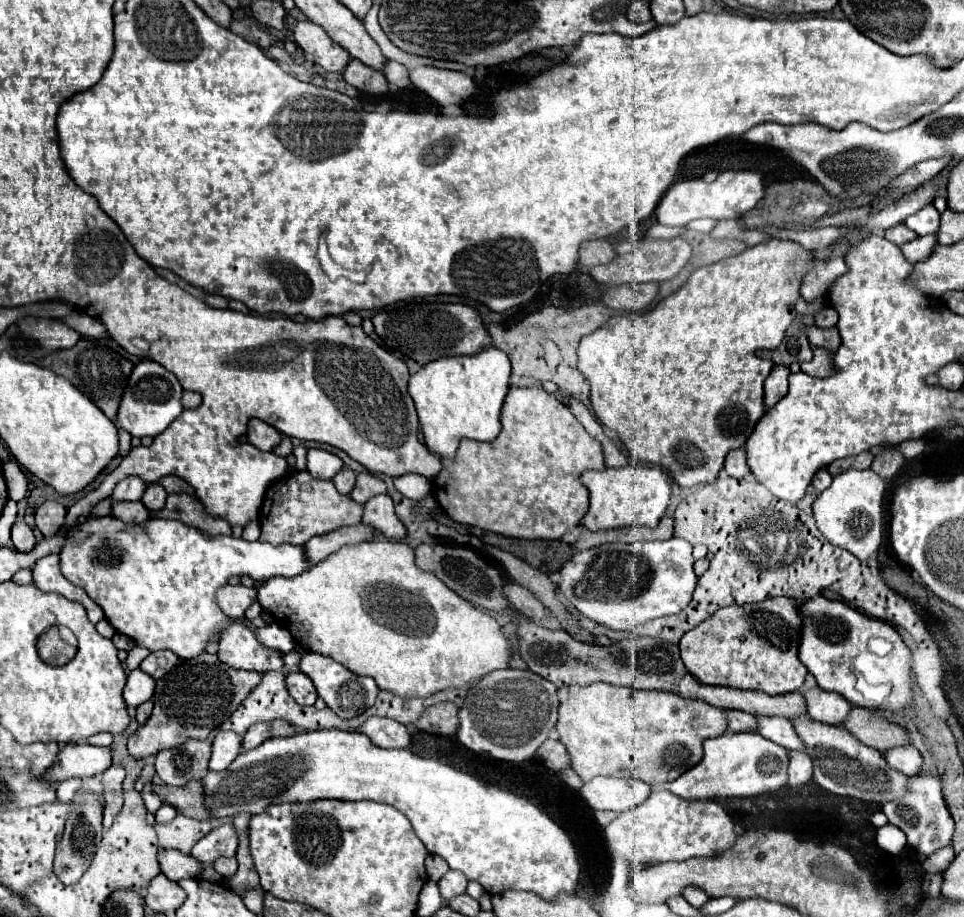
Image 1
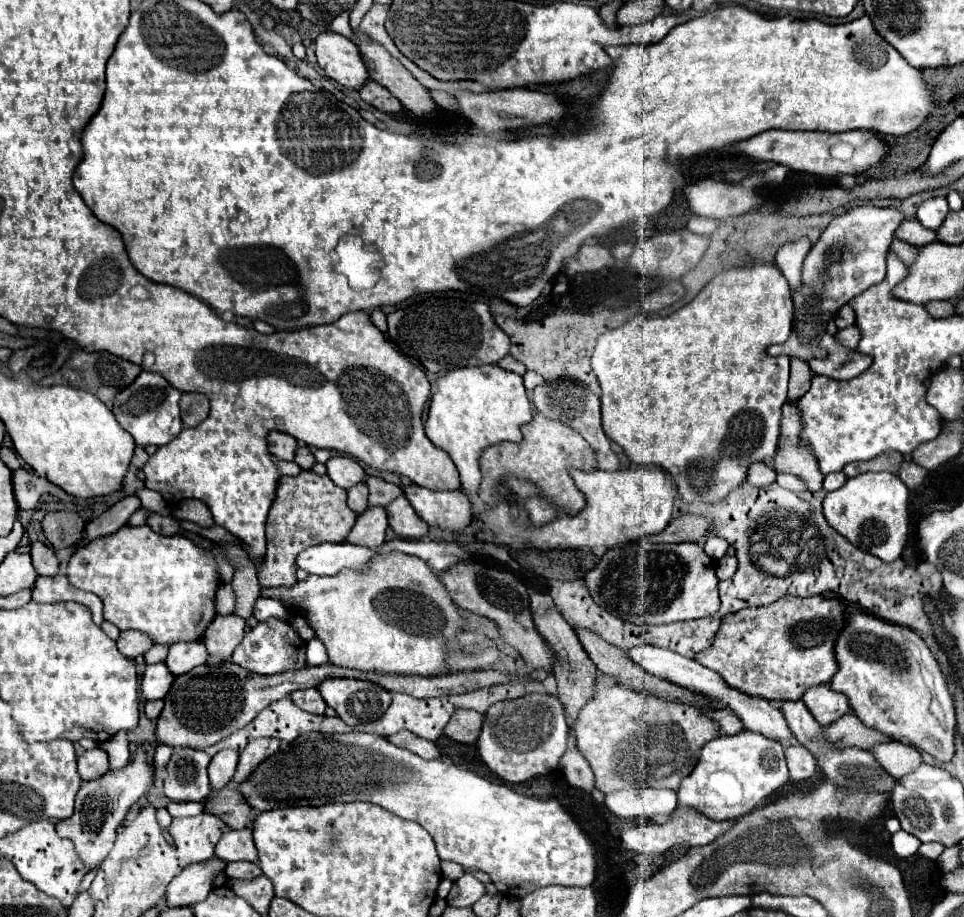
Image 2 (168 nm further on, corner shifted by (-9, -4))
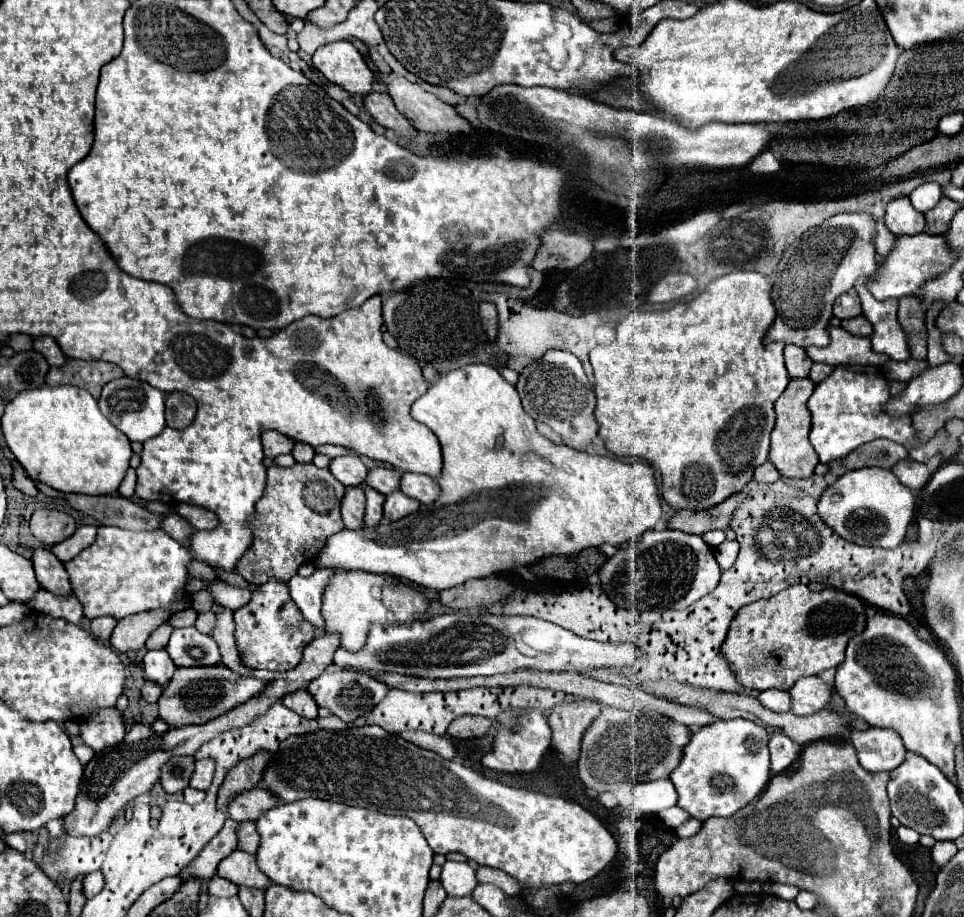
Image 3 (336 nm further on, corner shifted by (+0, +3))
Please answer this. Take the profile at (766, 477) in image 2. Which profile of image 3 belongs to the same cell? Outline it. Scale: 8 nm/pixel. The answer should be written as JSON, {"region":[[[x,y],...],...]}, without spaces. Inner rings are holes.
{"region":[[[769,461],[755,469],[755,481],[761,481],[761,483],[775,483],[779,477],[781,477],[779,471],[777,471],[775,465],[771,465]]]}

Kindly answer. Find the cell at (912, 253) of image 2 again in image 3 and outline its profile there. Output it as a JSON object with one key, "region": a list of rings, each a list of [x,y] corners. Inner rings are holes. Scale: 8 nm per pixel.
{"region":[[[879,219],[877,225],[877,237],[875,237],[875,249],[879,253],[879,257],[885,257],[891,249],[893,249],[893,243],[895,243],[895,235],[885,227],[885,223]]]}

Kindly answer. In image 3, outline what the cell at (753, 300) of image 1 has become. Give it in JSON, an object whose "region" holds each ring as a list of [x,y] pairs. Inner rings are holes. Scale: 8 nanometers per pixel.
{"region":[[[735,271],[735,273],[729,273],[729,275],[723,275],[723,277],[715,279],[693,301],[679,303],[679,305],[667,309],[667,321],[655,321],[655,317],[663,317],[663,311],[631,313],[631,321],[635,321],[635,325],[631,325],[631,337],[623,337],[623,333],[617,333],[613,343],[597,345],[595,349],[591,349],[589,359],[591,359],[593,371],[595,371],[595,379],[599,381],[599,377],[603,377],[603,369],[607,369],[607,373],[615,373],[615,377],[611,377],[611,381],[619,381],[619,389],[615,389],[615,393],[619,393],[619,397],[611,397],[611,401],[619,401],[619,405],[615,405],[615,417],[603,417],[603,425],[599,425],[599,429],[603,429],[603,433],[607,433],[607,445],[605,447],[613,455],[639,457],[639,459],[649,461],[651,465],[655,465],[661,471],[661,475],[663,475],[663,499],[675,511],[681,511],[681,509],[693,509],[693,511],[711,509],[715,505],[719,505],[721,501],[725,501],[727,497],[739,493],[749,481],[753,481],[753,469],[767,461],[769,435],[771,435],[773,425],[775,425],[773,405],[791,381],[791,377],[787,375],[785,363],[783,363],[785,343],[769,343],[769,345],[763,343],[763,337],[765,337],[767,329],[771,327],[771,321],[775,321],[775,307],[773,307],[773,301],[771,301],[771,283],[761,273]],[[599,349],[607,349],[607,353],[611,353],[611,349],[627,349],[627,353],[615,353],[615,357],[611,357],[611,361],[607,361],[607,357],[603,357],[603,361],[599,361]]]}

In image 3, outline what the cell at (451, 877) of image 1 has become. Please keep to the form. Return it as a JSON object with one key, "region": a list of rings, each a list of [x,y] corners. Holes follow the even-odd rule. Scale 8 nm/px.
{"region":[[[447,861],[441,871],[441,883],[451,897],[463,897],[471,895],[477,879],[475,879],[475,869],[469,863],[457,863],[457,861]]]}

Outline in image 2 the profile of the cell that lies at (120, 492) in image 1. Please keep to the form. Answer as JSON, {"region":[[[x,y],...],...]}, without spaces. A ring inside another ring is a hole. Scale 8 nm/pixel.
{"region":[[[136,494],[132,496],[126,496],[124,500],[120,500],[118,504],[114,504],[112,508],[108,508],[102,516],[94,518],[92,522],[86,524],[86,538],[84,542],[90,542],[94,538],[100,538],[100,536],[106,536],[106,534],[112,534],[116,532],[116,528],[122,528],[128,518],[140,508],[140,498]]]}

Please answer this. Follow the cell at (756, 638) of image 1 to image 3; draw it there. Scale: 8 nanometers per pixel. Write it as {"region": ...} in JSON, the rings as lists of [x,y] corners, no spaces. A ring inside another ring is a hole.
{"region":[[[793,585],[777,593],[775,597],[755,601],[739,609],[735,621],[731,623],[731,633],[727,635],[727,641],[723,643],[721,651],[731,661],[731,671],[735,673],[735,677],[739,677],[739,683],[745,689],[789,691],[799,677],[817,675],[825,669],[841,665],[845,659],[847,643],[855,635],[861,635],[865,631],[865,625],[867,625],[865,603],[859,597],[831,587],[815,593],[807,585]]]}

